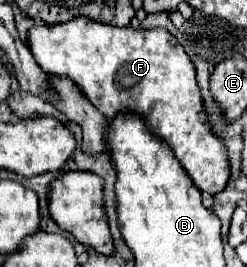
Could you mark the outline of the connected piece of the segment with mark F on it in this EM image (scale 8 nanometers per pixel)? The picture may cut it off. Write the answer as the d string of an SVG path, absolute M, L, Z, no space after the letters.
M74 18L72 22L64 22L56 26L48 26L48 24L34 26L30 30L28 44L36 62L44 72L72 78L88 96L88 100L106 118L112 118L114 114L124 110L142 114L148 122L150 132L156 136L162 136L172 146L176 158L182 162L182 166L188 170L188 176L192 178L192 182L196 182L196 186L202 192L218 194L220 190L224 190L230 178L228 150L224 146L224 140L218 138L208 126L208 116L204 112L200 86L194 76L194 64L168 30L164 28L134 30L130 26L114 28L104 22L96 22L92 18Z

